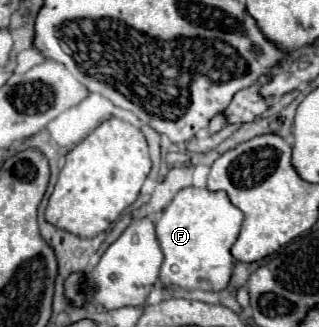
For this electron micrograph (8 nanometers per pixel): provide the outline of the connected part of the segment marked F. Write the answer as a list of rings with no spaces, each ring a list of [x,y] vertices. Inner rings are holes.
[[[206,188],[180,190],[156,222],[156,238],[164,254],[164,264],[160,266],[162,284],[206,292],[220,292],[228,288],[234,268],[230,248],[240,234],[240,226],[242,212],[224,192],[210,192]]]

